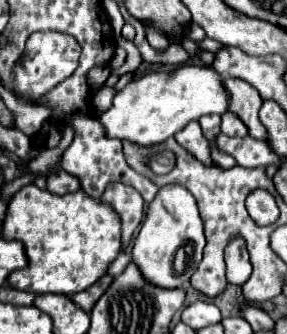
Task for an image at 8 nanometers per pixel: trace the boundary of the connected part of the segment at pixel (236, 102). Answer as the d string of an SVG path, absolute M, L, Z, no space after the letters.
M225 78L223 84L231 92L229 110L235 112L245 122L245 126L249 128L249 136L265 140L267 132L265 132L265 128L263 128L263 124L259 122L259 116L257 116L261 104L263 104L259 92L249 82L237 80L237 78Z

